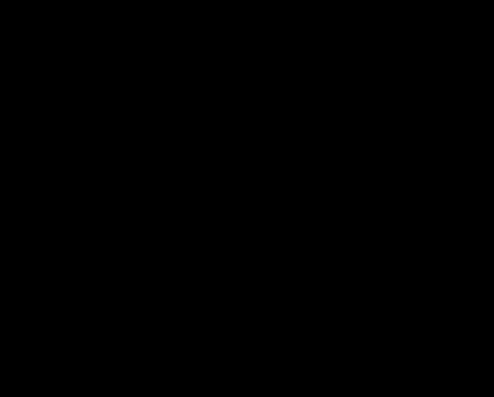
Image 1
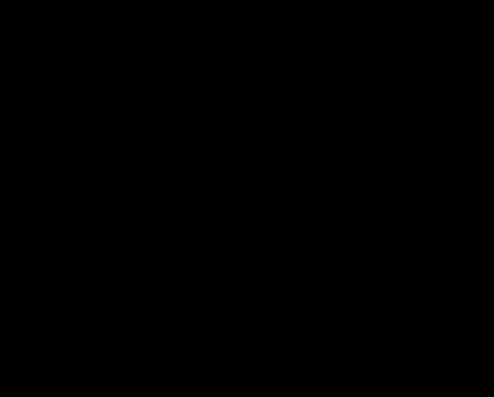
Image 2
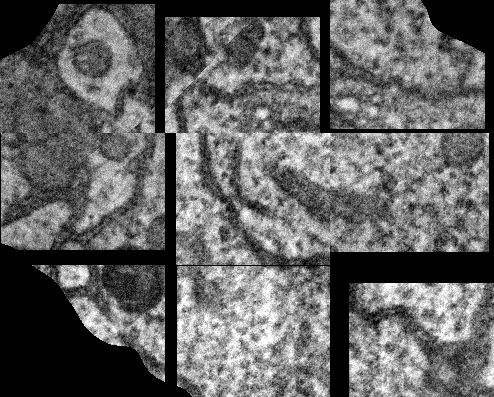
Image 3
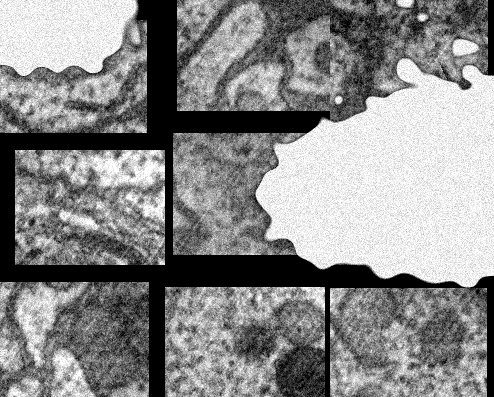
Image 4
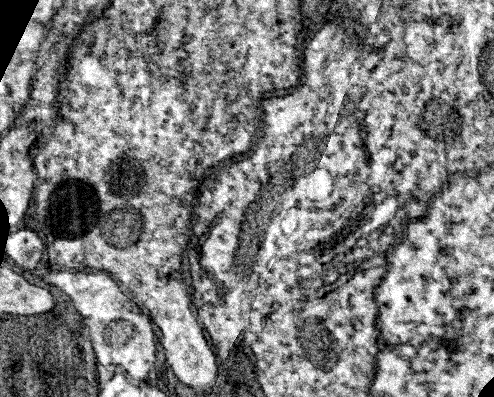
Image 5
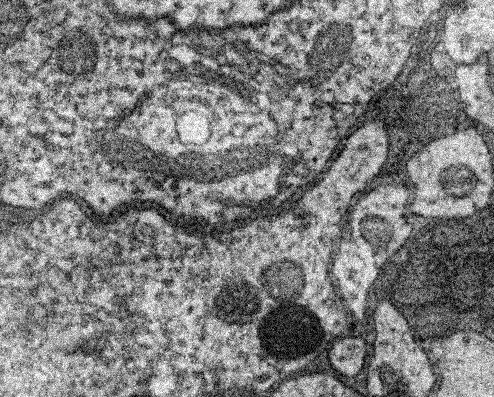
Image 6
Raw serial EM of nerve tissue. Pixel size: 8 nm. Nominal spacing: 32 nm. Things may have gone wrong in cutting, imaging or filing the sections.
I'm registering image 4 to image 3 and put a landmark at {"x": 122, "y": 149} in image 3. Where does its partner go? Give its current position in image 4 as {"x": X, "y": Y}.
{"x": 243, "y": 103}

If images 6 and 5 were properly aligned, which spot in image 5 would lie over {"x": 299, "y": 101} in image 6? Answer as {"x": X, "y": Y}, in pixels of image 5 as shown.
{"x": 286, "y": 290}

